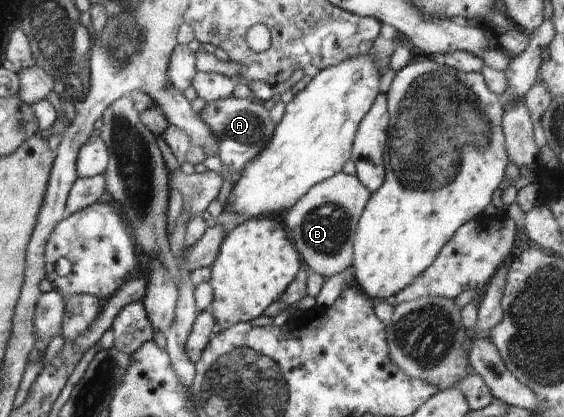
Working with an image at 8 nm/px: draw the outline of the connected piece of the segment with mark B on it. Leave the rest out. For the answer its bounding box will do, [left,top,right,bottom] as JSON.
[282,171,370,278]

